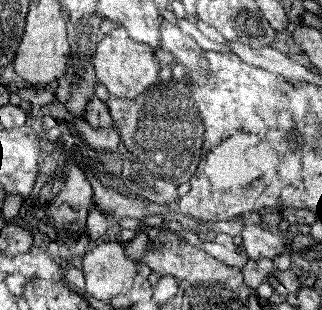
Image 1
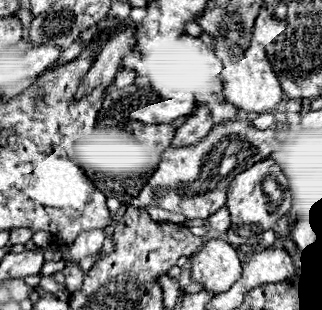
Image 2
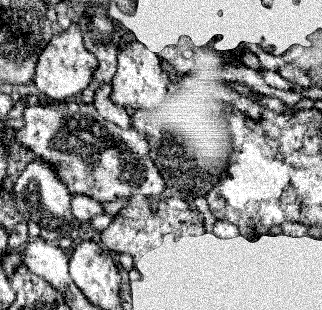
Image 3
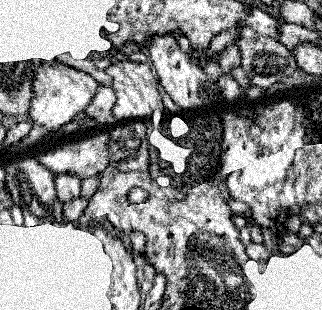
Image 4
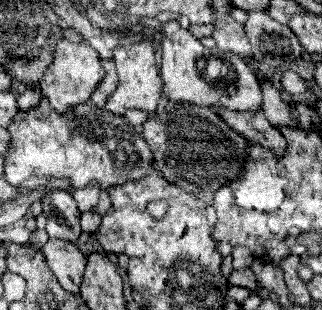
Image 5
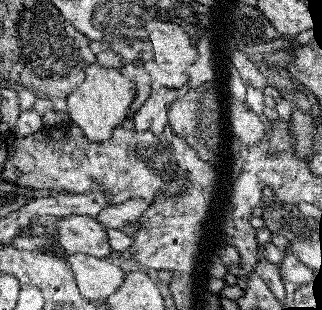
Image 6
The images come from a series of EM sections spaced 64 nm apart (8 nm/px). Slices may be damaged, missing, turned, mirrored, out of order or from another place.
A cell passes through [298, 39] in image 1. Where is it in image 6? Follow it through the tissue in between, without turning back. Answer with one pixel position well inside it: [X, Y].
[290, 16]

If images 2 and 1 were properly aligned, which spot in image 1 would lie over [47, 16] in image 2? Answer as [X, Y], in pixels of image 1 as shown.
[264, 22]

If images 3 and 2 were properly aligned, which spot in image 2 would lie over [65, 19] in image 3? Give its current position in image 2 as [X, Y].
[269, 13]

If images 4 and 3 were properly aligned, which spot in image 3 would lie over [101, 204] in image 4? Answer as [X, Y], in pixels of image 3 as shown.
[123, 222]

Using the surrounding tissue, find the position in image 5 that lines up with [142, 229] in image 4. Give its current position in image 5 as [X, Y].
[128, 250]

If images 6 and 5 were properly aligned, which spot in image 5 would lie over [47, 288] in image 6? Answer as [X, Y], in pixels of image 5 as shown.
[31, 274]

